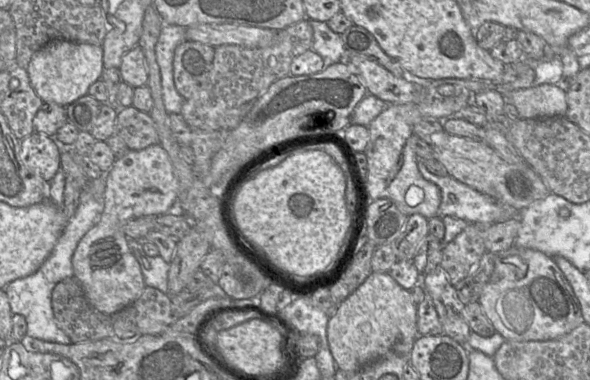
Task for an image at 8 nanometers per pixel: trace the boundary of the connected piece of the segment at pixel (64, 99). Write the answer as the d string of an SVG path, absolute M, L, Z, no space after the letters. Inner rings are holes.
M54 39L33 54L27 72L31 86L44 103L66 107L88 94L90 85L101 79L103 69L102 46Z

